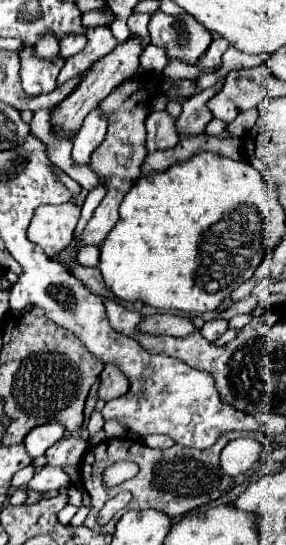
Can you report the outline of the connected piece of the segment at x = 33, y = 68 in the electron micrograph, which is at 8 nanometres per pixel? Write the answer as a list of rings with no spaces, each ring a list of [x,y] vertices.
[[[22,41],[18,49],[20,55],[20,77],[22,87],[28,95],[42,95],[56,89],[56,77],[64,67],[64,59],[56,57],[54,61],[46,61],[34,55],[34,45]]]

